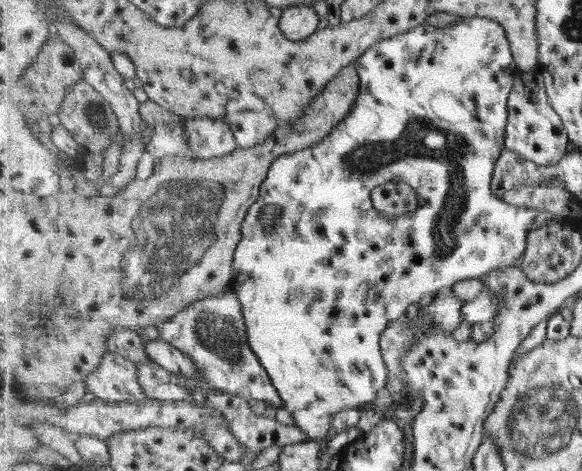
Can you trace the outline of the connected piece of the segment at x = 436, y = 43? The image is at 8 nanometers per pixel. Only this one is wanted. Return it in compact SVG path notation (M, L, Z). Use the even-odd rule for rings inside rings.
M461 17L453 25L444 28L433 27L425 23L410 29L407 33L374 43L356 62L356 65L361 77L360 92L350 114L342 119L325 139L305 150L281 155L272 163L267 179L262 183L260 196L250 207L243 222L242 238L234 254L234 278L230 284L230 287L236 290L243 305L250 346L259 356L263 367L267 368L274 386L282 397L282 407L293 413L295 425L305 431L307 442L315 441L320 444L327 442L334 432L331 425L333 415L347 409L364 409L378 398L379 391L388 387L390 371L382 353L381 333L389 327L393 319L402 318L414 306L424 303L443 287L453 290L453 287L460 282L483 279L493 271L502 271L511 265L519 265L527 249L527 238L531 231L558 221L558 217L554 217L551 212L514 206L507 203L503 197L500 198L493 194L492 179L497 159L501 157L504 150L505 130L510 118L508 107L510 93L514 90L517 76L520 73L506 34L506 27L503 27L502 23L481 17ZM467 129L475 133L469 135ZM395 179L407 181L417 191L417 195L423 195L423 205L417 211L407 213L407 223L405 223L407 227L401 227L403 221L399 221L397 225L395 219L383 217L383 213L379 213L373 207L371 195L373 189L377 185L383 185ZM267 205L279 205L282 210L273 226L267 226L261 222L261 211Z

